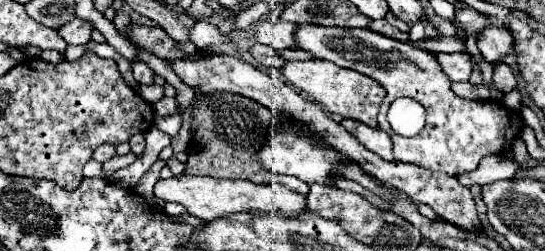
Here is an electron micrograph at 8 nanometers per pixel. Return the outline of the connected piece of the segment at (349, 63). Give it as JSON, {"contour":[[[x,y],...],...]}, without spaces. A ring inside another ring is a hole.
{"contour":[[[297,24],[297,48],[313,54],[313,58],[329,60],[341,68],[353,68],[385,86],[387,96],[381,102],[379,128],[391,136],[395,160],[399,162],[409,162],[427,170],[439,170],[451,176],[473,172],[483,156],[503,154],[523,128],[519,112],[507,110],[499,102],[465,100],[455,96],[449,88],[451,82],[445,74],[441,74],[435,56],[413,46],[411,42],[397,42],[367,28],[327,28],[317,24]],[[399,96],[417,100],[427,112],[425,126],[417,136],[399,136],[387,122],[387,110]]]}

